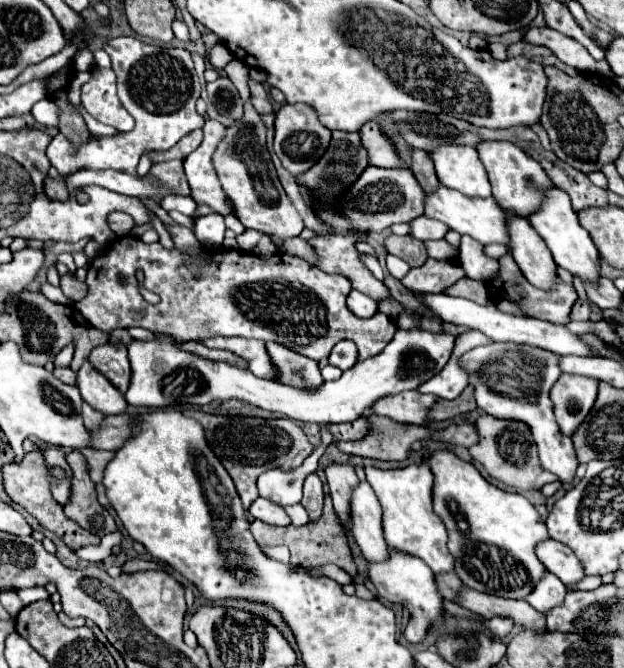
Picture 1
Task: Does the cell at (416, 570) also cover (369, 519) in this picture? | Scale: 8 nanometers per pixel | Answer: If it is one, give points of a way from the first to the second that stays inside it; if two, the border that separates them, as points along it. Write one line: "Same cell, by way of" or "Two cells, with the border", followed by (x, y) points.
Two cells, with the border (368, 562), (385, 561), (385, 558), (388, 556), (389, 546)

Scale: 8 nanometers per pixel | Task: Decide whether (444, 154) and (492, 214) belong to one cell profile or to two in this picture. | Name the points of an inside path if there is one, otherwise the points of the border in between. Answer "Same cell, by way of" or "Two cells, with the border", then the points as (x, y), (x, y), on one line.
Two cells, with the border (439, 182), (447, 185), (450, 189), (457, 189), (468, 197), (486, 198), (491, 196)

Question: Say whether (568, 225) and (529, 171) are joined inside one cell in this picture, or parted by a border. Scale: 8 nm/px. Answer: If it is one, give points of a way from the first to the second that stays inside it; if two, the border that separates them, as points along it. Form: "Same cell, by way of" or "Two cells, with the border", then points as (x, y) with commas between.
Two cells, with the border (528, 218), (532, 213), (534, 213), (534, 211), (538, 210), (538, 207), (540, 206), (542, 199), (544, 198), (544, 191), (553, 184)

